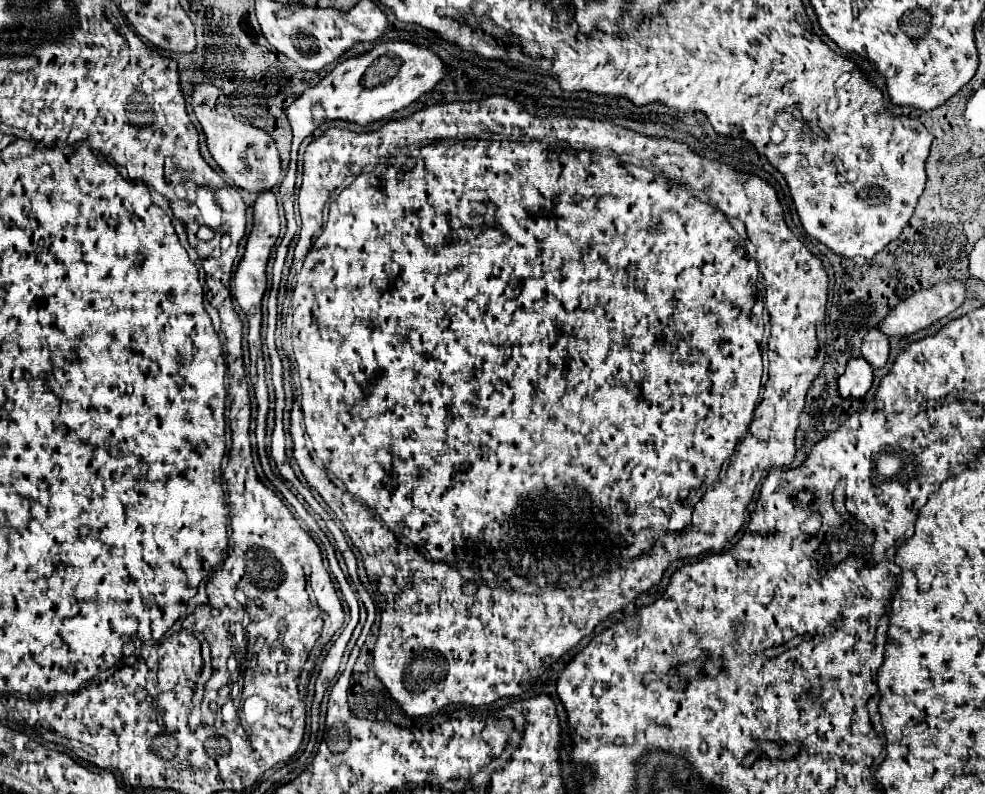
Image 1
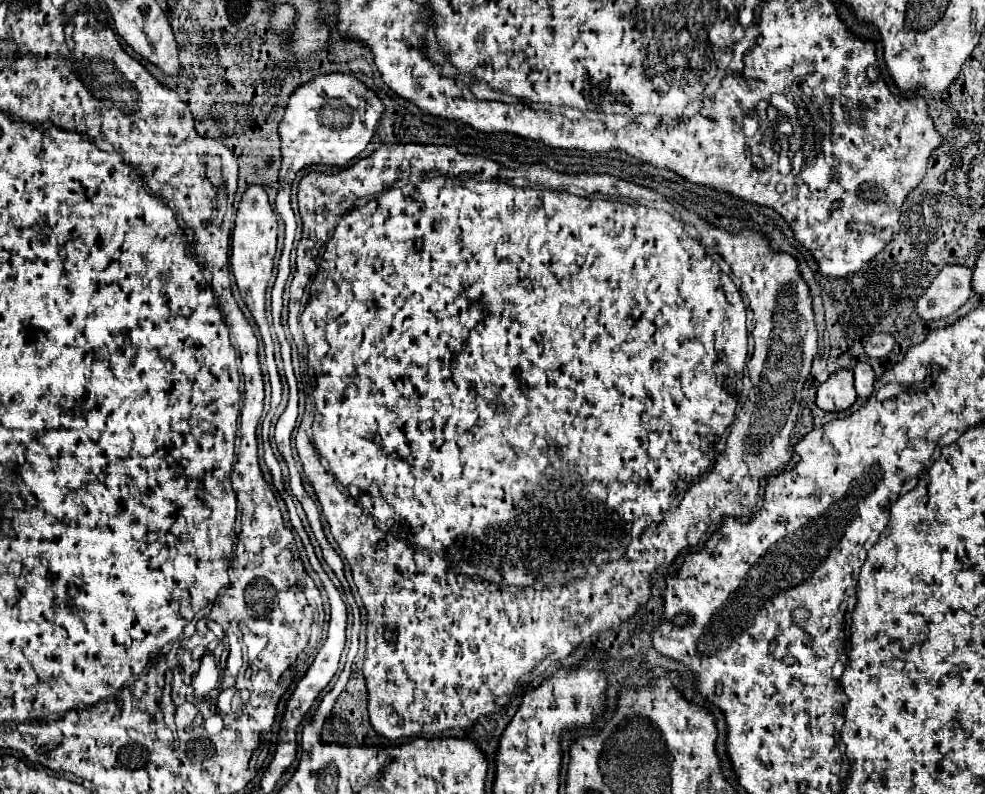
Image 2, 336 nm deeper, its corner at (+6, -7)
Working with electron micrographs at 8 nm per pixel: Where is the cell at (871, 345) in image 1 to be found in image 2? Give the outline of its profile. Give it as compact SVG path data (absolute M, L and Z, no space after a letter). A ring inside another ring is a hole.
M858 363L854 367L854 379L856 379L856 393L858 397L870 397L874 393L874 369L868 363Z

